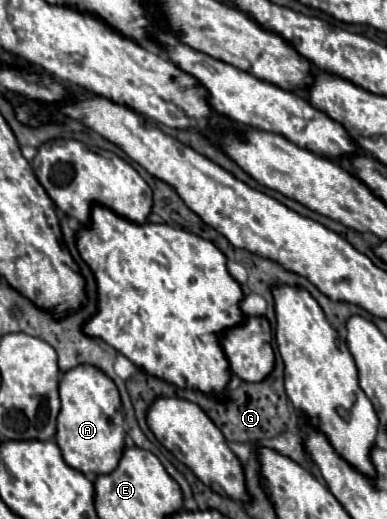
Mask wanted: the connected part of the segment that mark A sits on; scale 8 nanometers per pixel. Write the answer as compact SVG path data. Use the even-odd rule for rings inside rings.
M77 365L63 373L59 381L61 411L57 415L55 443L69 467L85 475L111 473L123 453L125 425L121 411L121 395L117 385L101 369L93 365Z

